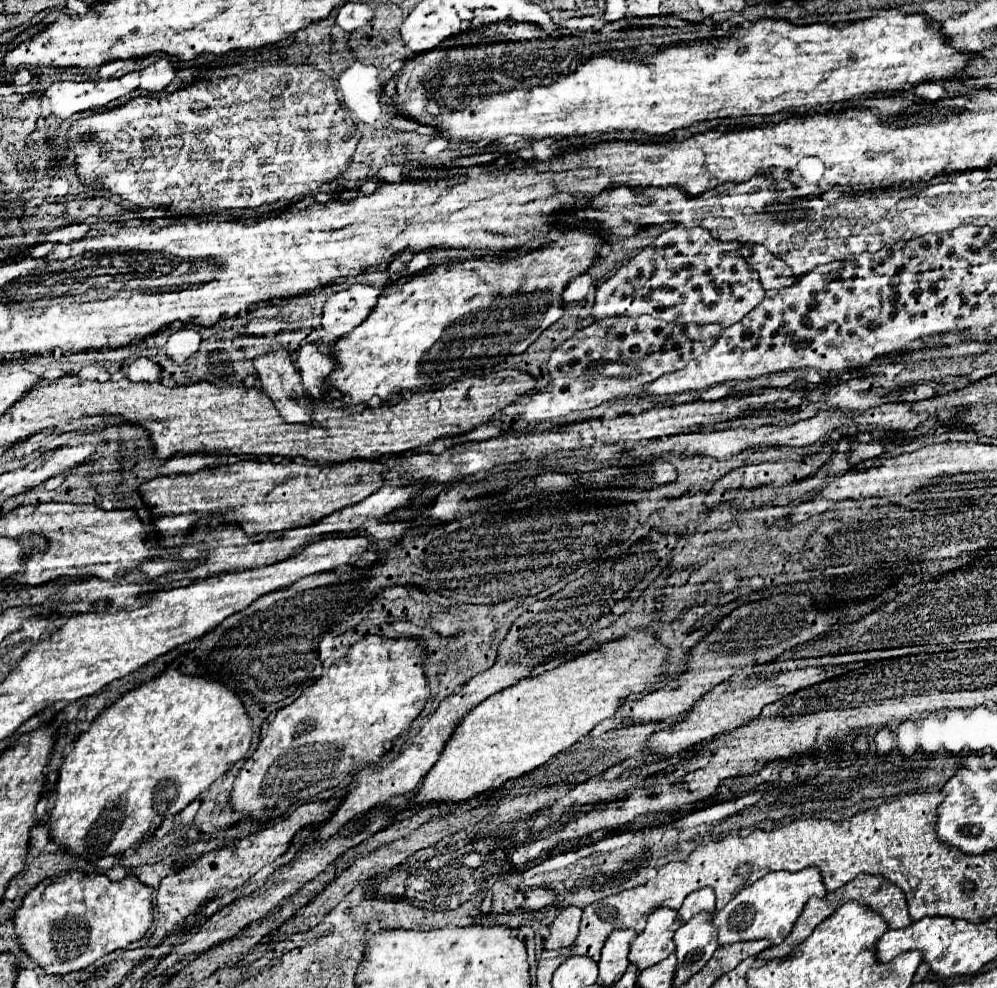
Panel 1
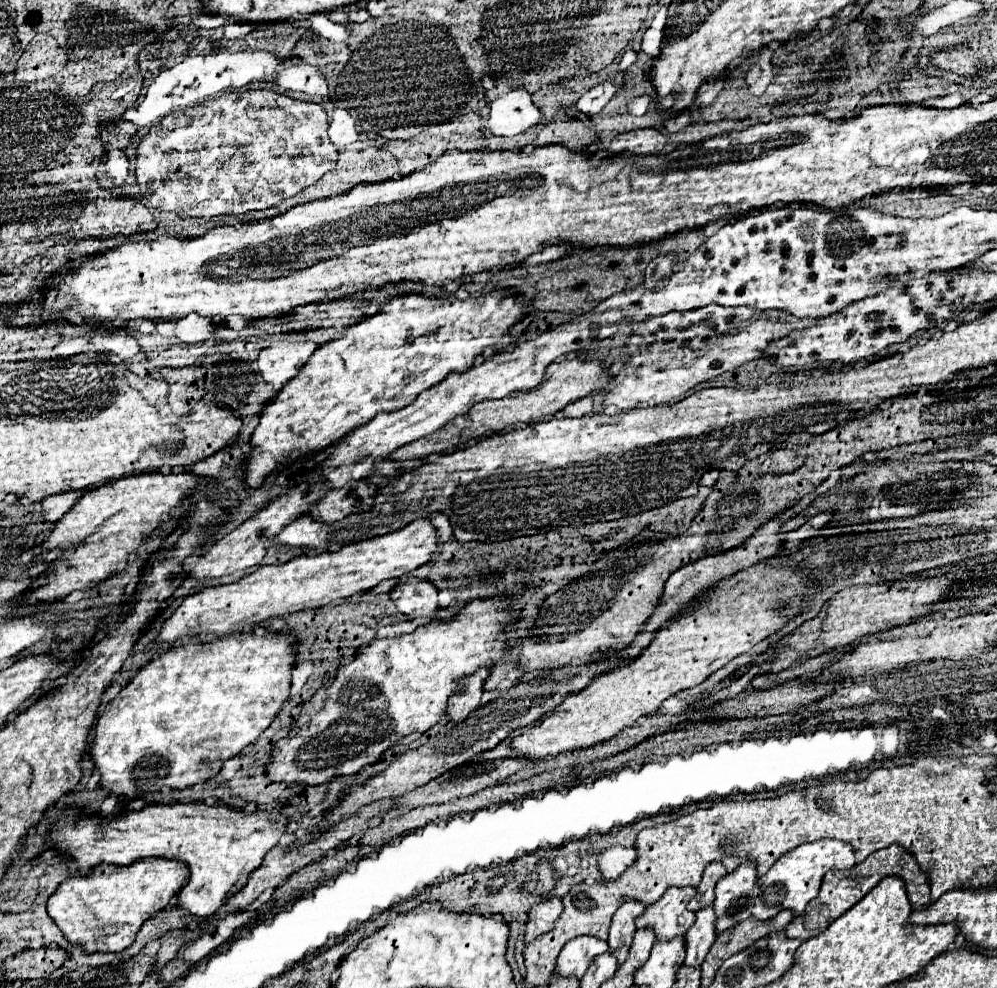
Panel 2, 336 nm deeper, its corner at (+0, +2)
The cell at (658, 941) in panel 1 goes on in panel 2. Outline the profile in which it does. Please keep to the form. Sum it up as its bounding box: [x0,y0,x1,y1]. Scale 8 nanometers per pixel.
[636,887,696,941]

